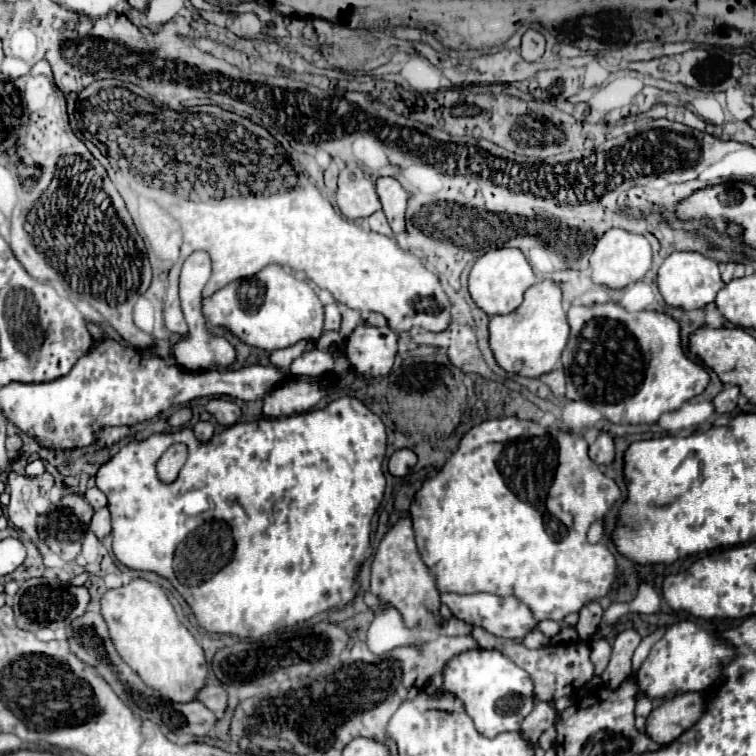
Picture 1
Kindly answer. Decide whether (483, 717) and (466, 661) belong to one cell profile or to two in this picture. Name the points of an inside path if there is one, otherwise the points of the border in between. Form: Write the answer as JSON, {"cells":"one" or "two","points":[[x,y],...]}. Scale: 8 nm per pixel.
{"cells":"one","points":[[489,694]]}

